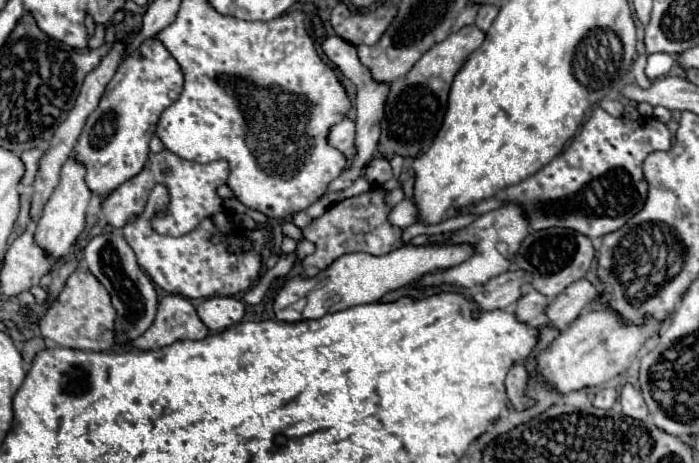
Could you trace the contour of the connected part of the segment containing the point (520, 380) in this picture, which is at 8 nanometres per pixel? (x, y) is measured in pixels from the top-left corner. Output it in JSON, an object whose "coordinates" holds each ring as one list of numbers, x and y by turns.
{"coordinates":[[521,361,513,363,513,367,509,369,507,379,505,379,505,389,507,389,507,395,515,409,525,409,531,405,531,401,525,397,527,379,529,379,529,373,527,373,525,365]]}

